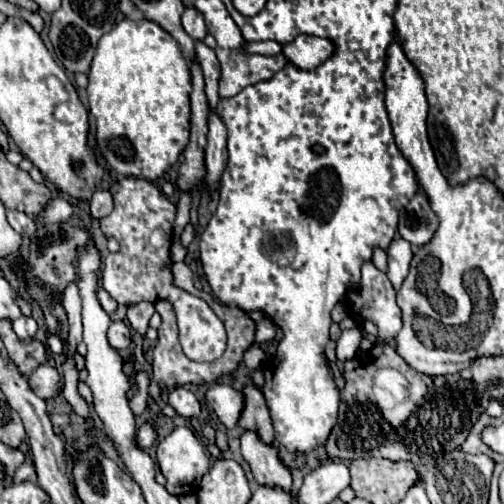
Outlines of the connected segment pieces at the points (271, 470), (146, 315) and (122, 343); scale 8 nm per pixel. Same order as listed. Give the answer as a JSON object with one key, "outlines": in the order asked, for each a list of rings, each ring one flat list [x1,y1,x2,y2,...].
{"outlines":[[[244,431,240,443,240,453,258,485,290,491,292,473,282,465,280,449,276,445,264,447,264,443,260,443,260,437,254,431]],[[142,301,142,303,136,303,134,307,128,307,128,321,132,325,134,331,138,331,140,335,146,335,146,329,148,329,148,319,152,317,154,313,154,303,148,303,148,301]],[[114,321,110,325,110,343,118,351,124,351,124,349,130,347,132,335,130,335,130,329,128,329,128,325,124,321]]]}

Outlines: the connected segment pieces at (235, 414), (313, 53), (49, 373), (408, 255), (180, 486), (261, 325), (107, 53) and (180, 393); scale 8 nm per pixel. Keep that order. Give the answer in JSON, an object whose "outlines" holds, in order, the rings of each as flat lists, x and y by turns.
{"outlines":[[[214,383,206,393,206,401,228,429,234,429,238,425,238,419,244,409,244,393,242,391,234,389,232,385]],[[298,35,292,43,286,43,282,47,284,57,298,69,312,71,320,63,324,63,332,55,334,47,332,41,314,37,314,35]],[[44,363,40,365,34,373,32,373,32,379,28,379,28,385,32,387,32,391,36,391,36,395,40,395,42,399,52,399,60,393,60,387,62,387,62,377,60,373]],[[402,237,392,239,390,247,388,247,388,279,392,281,392,285,398,289,400,283,406,279,408,275,408,267,412,261,412,247,408,241,404,241]],[[176,427,166,439,162,439,156,447,156,459,158,459,158,467,160,467,162,475,166,477,166,491,176,497,196,493,202,477,210,469,208,457,204,455,200,441,194,437,192,429,188,429,188,427]],[[248,313,254,321,256,321,256,339,254,345,262,345,262,343,270,343,276,337,276,329,272,325,272,321,266,315,260,313]],[[124,19,110,33,106,33,96,49,90,73,88,73,88,109,96,119,96,143,106,163,120,175,136,175,146,181,162,177,162,173,174,165,188,145,190,127,190,63,184,57,180,45,158,23,140,19]],[[176,387,174,391,170,391,168,405,180,417,186,417,186,419,192,419,192,417,198,417,200,415,200,403,198,403,198,399,194,397,192,391,188,391,184,387]]]}

